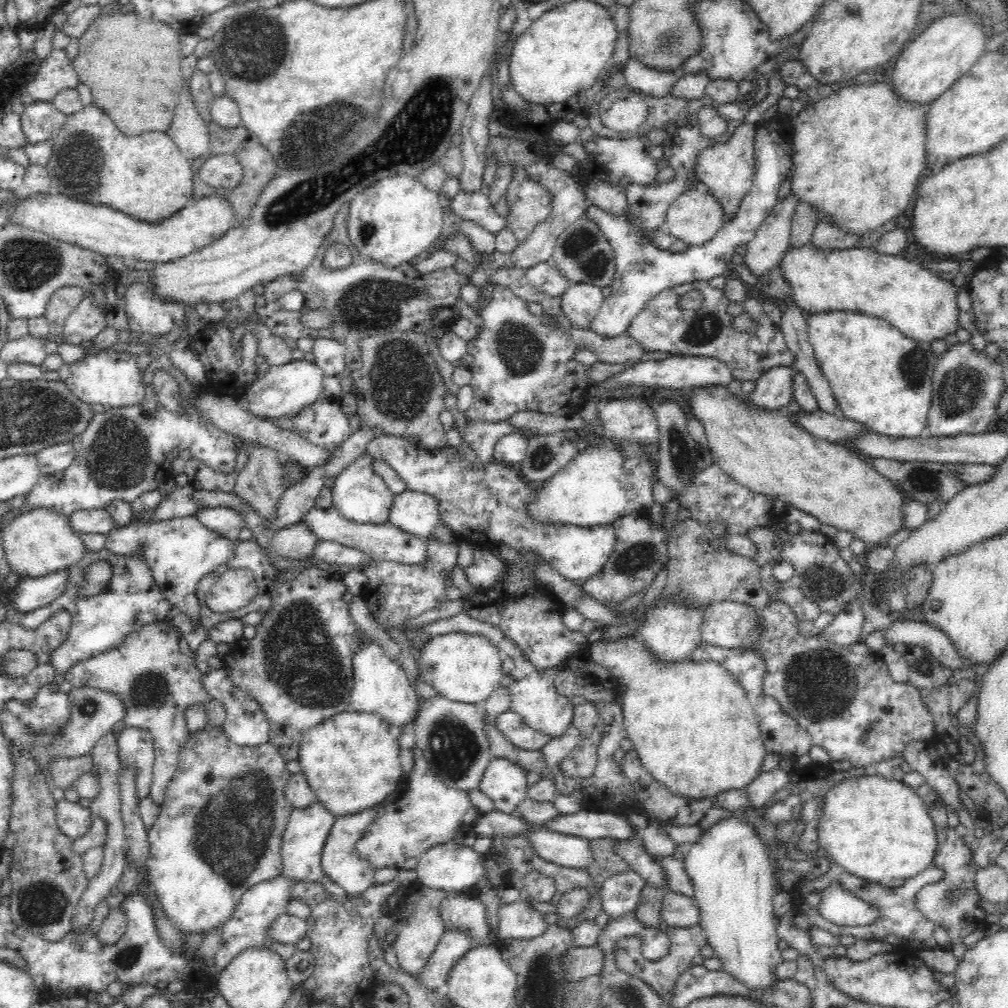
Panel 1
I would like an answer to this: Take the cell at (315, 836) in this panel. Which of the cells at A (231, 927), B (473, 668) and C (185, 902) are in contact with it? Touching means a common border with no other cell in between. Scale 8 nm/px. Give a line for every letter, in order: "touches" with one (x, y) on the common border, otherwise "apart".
A: touches (289, 877)
B: apart
C: touches (281, 842)

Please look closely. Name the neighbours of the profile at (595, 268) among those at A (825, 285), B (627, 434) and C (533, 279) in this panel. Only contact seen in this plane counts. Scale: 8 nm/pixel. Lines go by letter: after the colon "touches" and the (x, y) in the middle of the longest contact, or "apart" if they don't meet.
A: apart
B: apart
C: touches (560, 272)

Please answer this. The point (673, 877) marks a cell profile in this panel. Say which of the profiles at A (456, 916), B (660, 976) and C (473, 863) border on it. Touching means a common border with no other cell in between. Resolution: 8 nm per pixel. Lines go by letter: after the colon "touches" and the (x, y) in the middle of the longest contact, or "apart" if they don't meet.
A: apart
B: apart
C: apart

